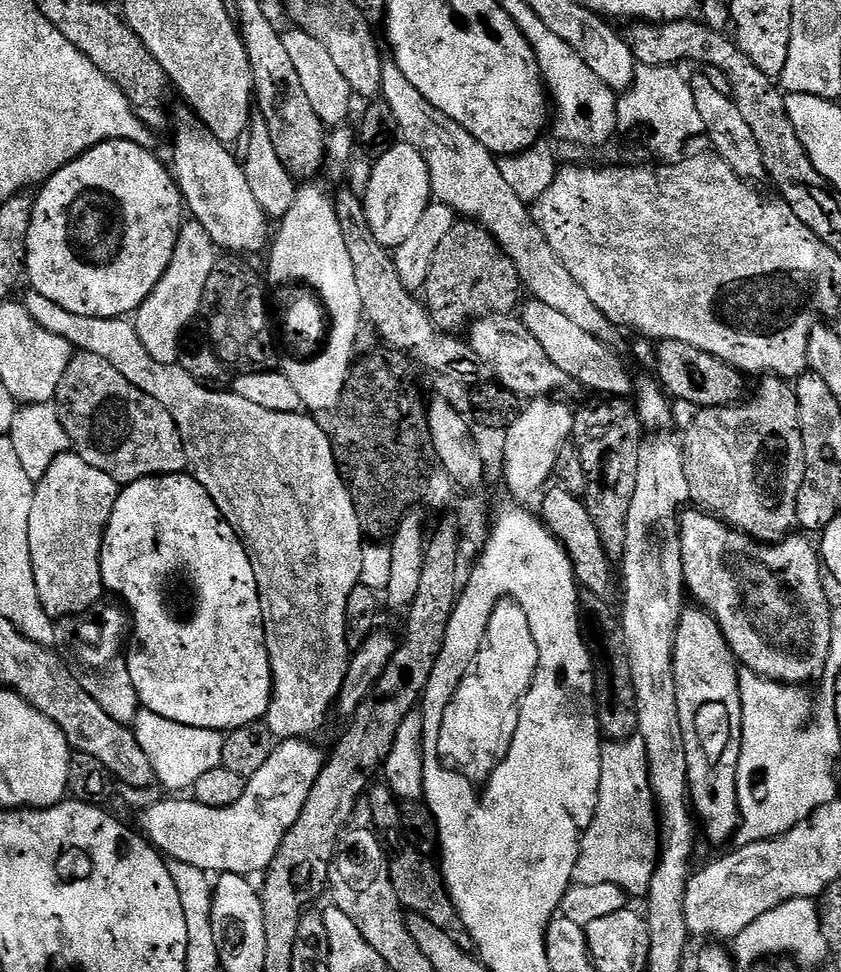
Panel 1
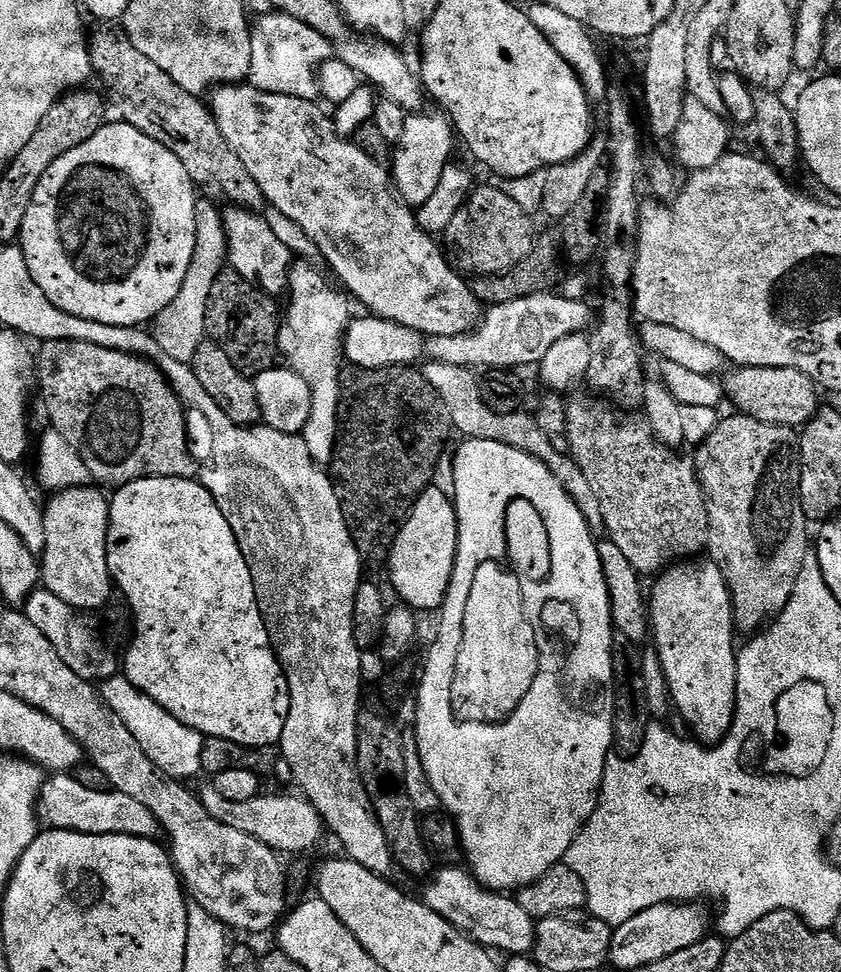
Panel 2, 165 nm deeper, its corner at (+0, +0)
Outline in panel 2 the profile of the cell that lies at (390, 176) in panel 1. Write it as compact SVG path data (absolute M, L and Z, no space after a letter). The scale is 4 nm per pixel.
M436 112L429 116L409 114L406 118L406 130L402 130L399 142L390 152L390 180L397 197L408 206L427 204L432 199L434 190L438 190L438 182L446 176L444 167L452 154L454 129L447 116Z

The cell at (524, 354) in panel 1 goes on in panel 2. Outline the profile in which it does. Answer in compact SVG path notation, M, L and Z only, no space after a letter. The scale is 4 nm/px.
M247 82L226 84L217 87L215 91L211 93L211 96L210 109L212 117L216 119L218 130L222 132L222 138L226 138L230 150L234 154L238 154L238 158L242 158L242 166L246 166L246 170L250 174L250 178L254 178L258 190L262 190L265 201L267 201L273 209L280 211L286 218L290 218L291 222L297 223L298 226L305 231L305 234L312 239L314 245L318 246L319 250L321 250L327 267L329 269L333 268L333 270L336 271L337 277L335 276L335 279L339 281L353 297L356 295L357 298L368 307L365 309L367 309L371 315L379 316L381 320L389 320L395 324L401 324L410 330L418 330L424 336L457 336L460 332L469 331L469 329L481 319L482 304L481 301L477 300L476 295L472 293L469 281L452 267L447 255L442 251L441 245L437 243L437 241L435 244L435 242L423 232L425 229L421 226L421 223L418 220L416 222L415 218L412 217L413 209L405 206L398 199L393 185L390 183L389 169L385 167L385 165L383 168L383 166L380 165L383 163L381 163L377 157L365 154L355 142L349 142L345 137L337 134L333 117L329 115L329 113L327 116L327 114L319 108L319 103L303 100L302 98L290 98L286 94L259 92L257 88L253 88L252 85Z

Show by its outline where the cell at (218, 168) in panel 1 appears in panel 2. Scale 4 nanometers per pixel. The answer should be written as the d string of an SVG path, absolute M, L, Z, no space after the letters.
M229 207L223 213L224 234L228 240L228 259L231 271L237 272L255 288L261 288L267 296L280 298L287 293L288 275L292 272L294 255L278 242L263 215L246 208Z

